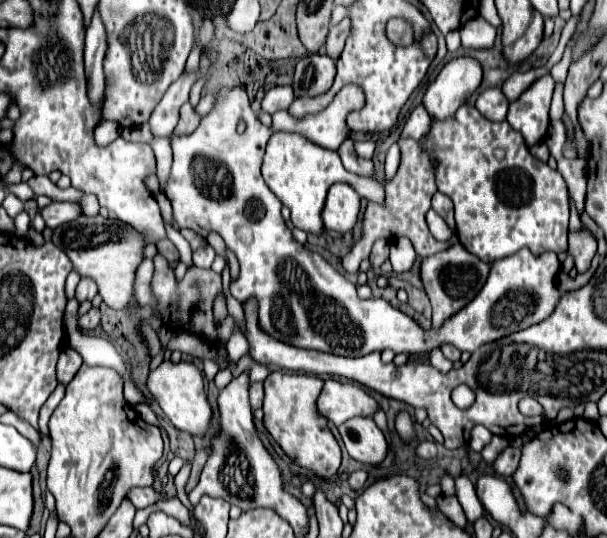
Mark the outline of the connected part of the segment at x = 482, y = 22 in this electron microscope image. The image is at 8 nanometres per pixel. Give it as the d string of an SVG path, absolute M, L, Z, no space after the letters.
M477 16L475 20L471 20L469 24L463 26L461 32L461 44L463 48L471 48L471 50L485 50L491 48L495 44L495 28L489 26L489 22L481 16Z

